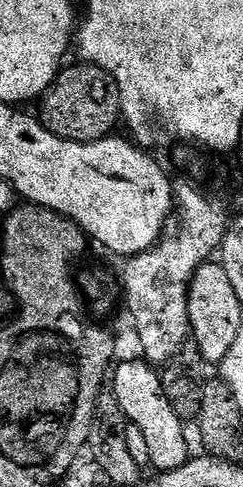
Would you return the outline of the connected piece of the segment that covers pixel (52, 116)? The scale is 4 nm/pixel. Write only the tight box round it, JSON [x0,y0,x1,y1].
[40,63,122,141]

